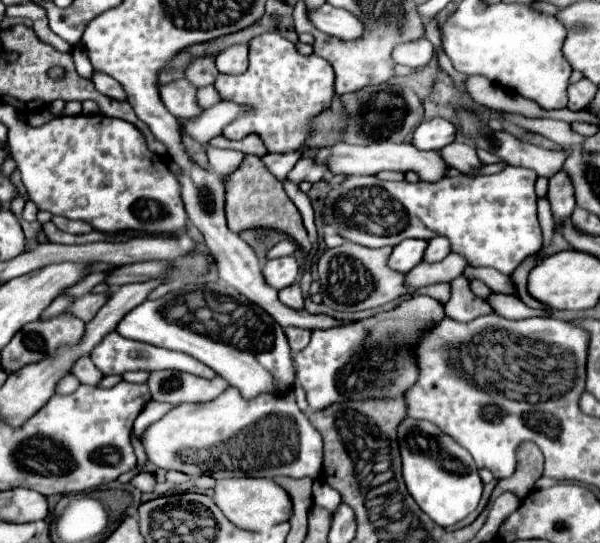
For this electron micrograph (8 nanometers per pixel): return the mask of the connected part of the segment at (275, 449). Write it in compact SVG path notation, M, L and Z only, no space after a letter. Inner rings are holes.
M228 386L216 400L206 404L180 404L172 408L162 420L154 422L142 438L146 448L148 460L164 470L178 470L188 476L212 476L220 478L276 478L276 476L290 476L290 478L318 478L322 470L322 436L312 428L308 416L300 412L296 406L294 394L288 392L284 396L274 394L260 394L252 400L244 400L238 388Z

